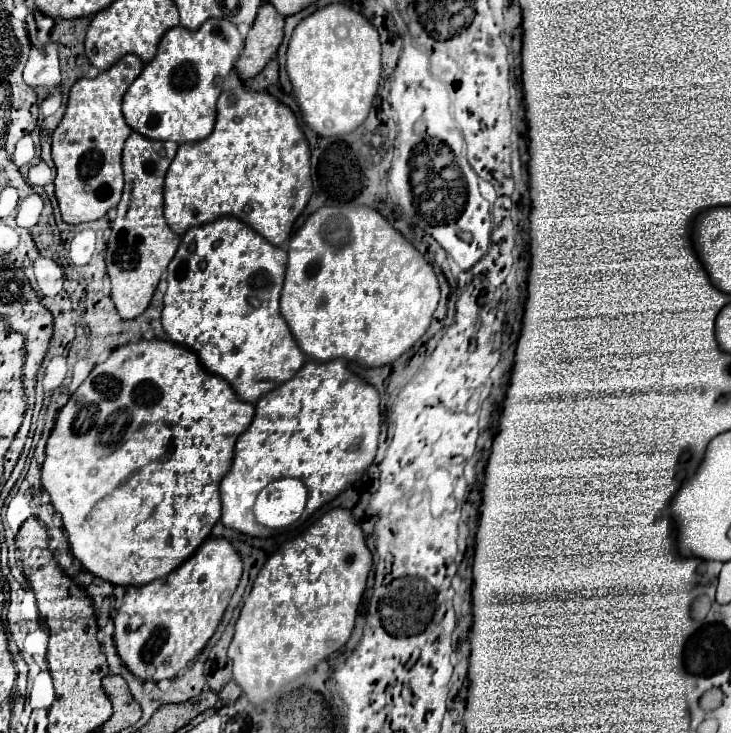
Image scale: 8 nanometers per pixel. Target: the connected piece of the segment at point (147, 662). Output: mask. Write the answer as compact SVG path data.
M209 538L171 576L143 588L131 586L125 592L115 622L115 648L119 658L139 680L175 678L215 634L223 612L239 584L243 562L225 538Z

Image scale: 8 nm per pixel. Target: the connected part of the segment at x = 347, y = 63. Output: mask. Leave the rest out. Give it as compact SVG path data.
M329 4L301 20L287 48L287 76L303 122L317 136L341 136L357 130L367 118L381 78L381 42L375 26L345 4Z

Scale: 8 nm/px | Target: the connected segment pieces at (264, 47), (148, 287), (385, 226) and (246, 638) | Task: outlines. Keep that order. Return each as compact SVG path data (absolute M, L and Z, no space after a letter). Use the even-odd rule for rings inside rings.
M273 4L259 8L253 30L245 38L245 50L235 62L235 72L241 80L255 78L269 60L275 58L277 48L283 40L283 16L277 14Z
M133 132L123 148L123 174L125 174L125 190L123 198L117 206L117 218L111 224L111 240L107 246L107 276L111 280L111 298L113 304L123 320L133 320L145 312L149 306L153 292L167 270L169 262L173 260L177 248L179 248L179 236L173 234L173 230L167 226L163 218L163 178L167 174L167 168L177 152L175 142L149 142L149 138L141 138L141 134Z
M367 206L319 208L289 240L281 314L297 346L317 362L343 358L365 368L395 362L429 328L439 302L439 284L431 264L377 210Z
M343 508L327 512L309 530L285 542L279 552L267 558L265 566L253 582L249 598L241 608L239 620L235 624L235 636L227 652L233 662L233 678L251 704L259 706L271 700L283 686L297 680L307 670L325 660L329 654L337 652L341 646L347 644L355 626L357 608L365 592L371 566L373 560L369 548L365 546L365 536L353 520L351 512Z

